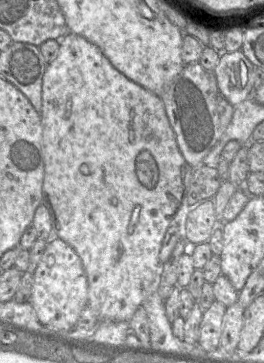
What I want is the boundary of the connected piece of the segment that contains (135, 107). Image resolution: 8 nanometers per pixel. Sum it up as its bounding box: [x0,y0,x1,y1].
[42,33,192,321]

